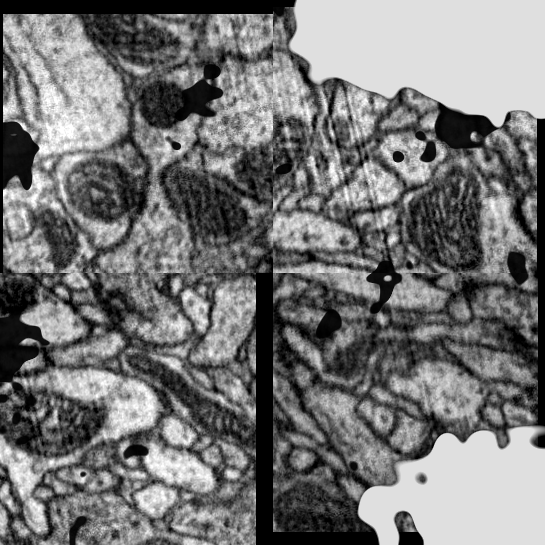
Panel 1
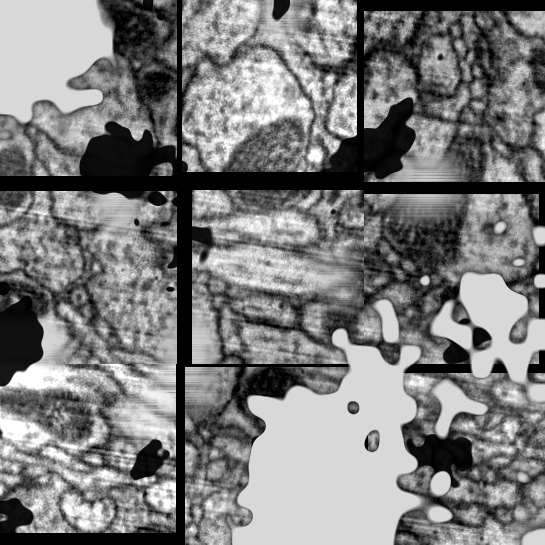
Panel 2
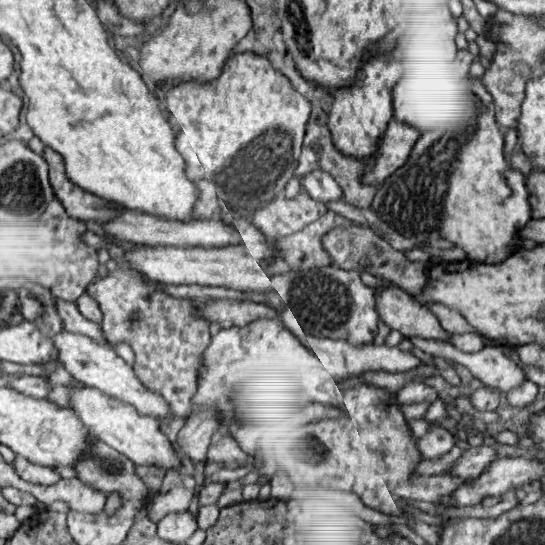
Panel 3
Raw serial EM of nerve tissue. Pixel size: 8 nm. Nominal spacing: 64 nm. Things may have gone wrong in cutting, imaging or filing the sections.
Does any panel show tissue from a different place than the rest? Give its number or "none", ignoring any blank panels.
none

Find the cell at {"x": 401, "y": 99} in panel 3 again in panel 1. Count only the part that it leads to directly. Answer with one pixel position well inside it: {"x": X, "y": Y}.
{"x": 412, "y": 153}

